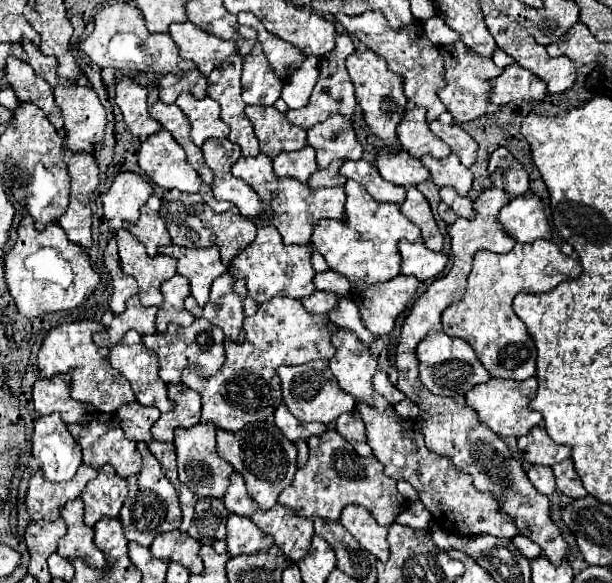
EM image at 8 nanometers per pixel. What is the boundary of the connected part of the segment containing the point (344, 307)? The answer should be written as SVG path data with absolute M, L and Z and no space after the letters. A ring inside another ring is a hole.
M347 295L343 297L337 297L337 307L333 307L329 311L329 319L339 325L339 327L345 327L345 329L351 329L353 333L357 333L357 337L363 341L363 343L371 343L375 337L365 329L365 325L361 323L361 315L359 315L359 309L355 305L353 299L349 299Z

